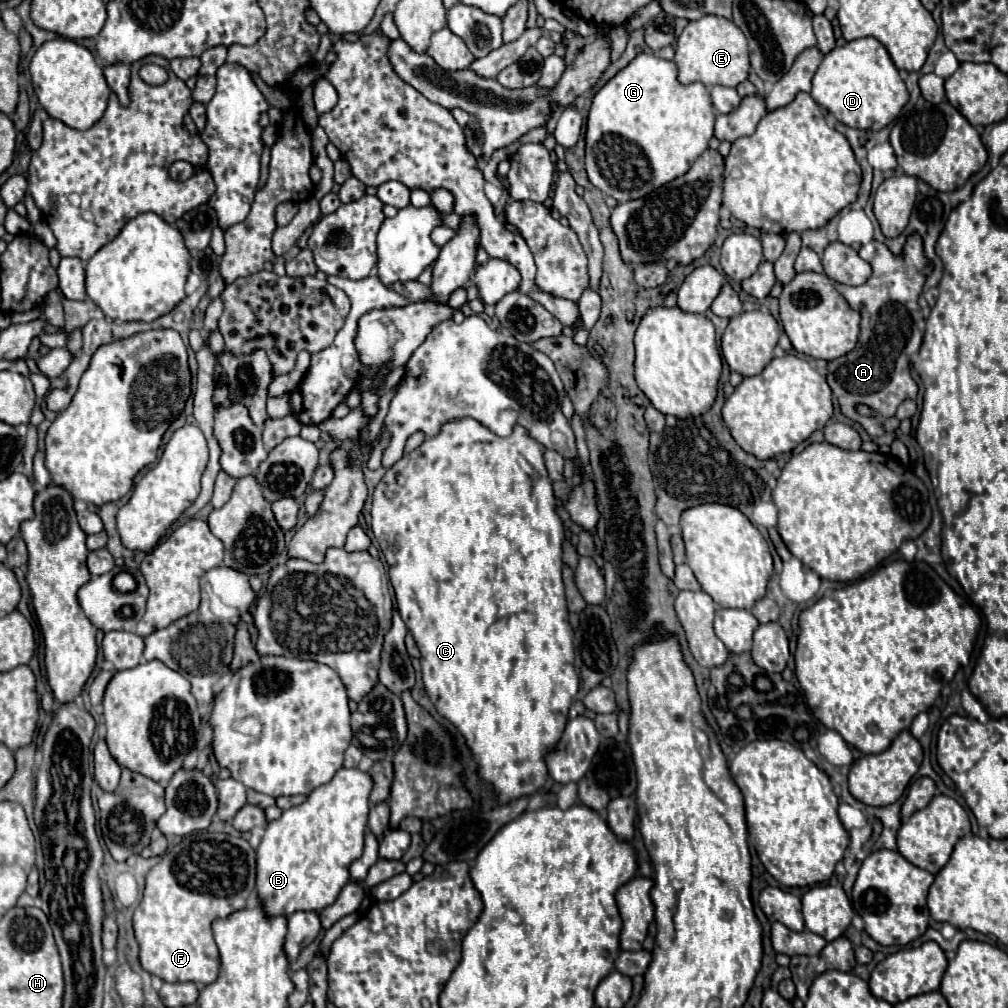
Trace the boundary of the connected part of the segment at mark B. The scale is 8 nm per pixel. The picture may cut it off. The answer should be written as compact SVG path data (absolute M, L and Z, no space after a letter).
M340 768L336 776L312 790L308 798L268 822L258 846L256 888L268 916L290 916L296 910L320 912L330 906L350 880L350 864L362 854L368 822L372 776L358 768Z

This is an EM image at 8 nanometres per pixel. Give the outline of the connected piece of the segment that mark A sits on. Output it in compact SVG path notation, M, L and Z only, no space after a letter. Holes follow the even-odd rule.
M920 234L906 238L902 256L896 256L888 250L886 244L872 240L860 248L860 256L870 262L872 276L862 286L844 286L836 284L840 294L848 304L860 312L860 338L852 352L828 362L828 384L832 394L838 398L840 410L844 416L860 422L864 430L874 438L884 434L884 420L892 418L898 404L906 398L916 398L918 386L910 376L910 356L920 348L922 336L918 324L922 318L918 296L924 288L928 274L932 272L932 262L924 256L924 244ZM890 314L912 314L912 342L908 334L906 316ZM866 404L874 410L872 416L860 416L856 406Z

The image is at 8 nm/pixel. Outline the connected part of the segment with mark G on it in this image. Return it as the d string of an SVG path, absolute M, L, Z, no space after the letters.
M638 54L598 90L590 106L586 124L586 172L590 182L618 202L644 198L670 180L684 176L694 160L702 156L714 134L714 116L710 92L702 82L680 84L678 68L672 60L656 58L654 54Z

